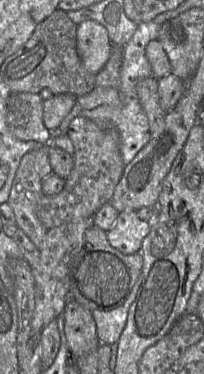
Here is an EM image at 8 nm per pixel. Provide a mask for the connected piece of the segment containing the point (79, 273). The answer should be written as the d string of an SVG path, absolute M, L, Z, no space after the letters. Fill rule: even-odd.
M91 226L84 234L82 249L67 260L70 297L89 311L110 311L121 307L142 277L143 259L140 252L124 255L113 248L107 232Z

